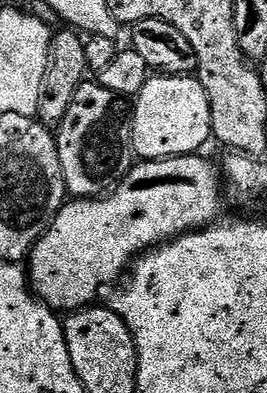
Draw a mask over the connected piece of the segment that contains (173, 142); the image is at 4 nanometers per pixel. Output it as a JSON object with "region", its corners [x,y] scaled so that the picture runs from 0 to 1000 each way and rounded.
{"region":[[[569,191],[502,249],[502,275],[487,288],[487,379],[513,402],[547,410],[599,410],[610,399],[700,399],[753,387],[749,379],[794,349],[794,305],[772,232],[730,193],[637,196]]]}

